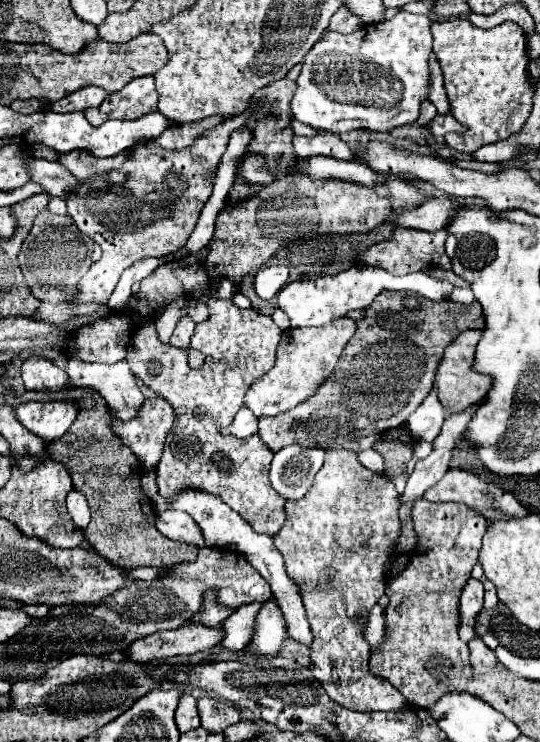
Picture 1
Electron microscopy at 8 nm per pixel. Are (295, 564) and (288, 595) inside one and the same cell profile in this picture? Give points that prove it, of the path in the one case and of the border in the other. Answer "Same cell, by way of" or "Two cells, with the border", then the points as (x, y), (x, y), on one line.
Two cells, with the border (273, 537), (276, 548), (283, 556), (286, 572), (300, 593), (302, 604), (306, 611), (306, 618), (310, 623), (310, 629)

